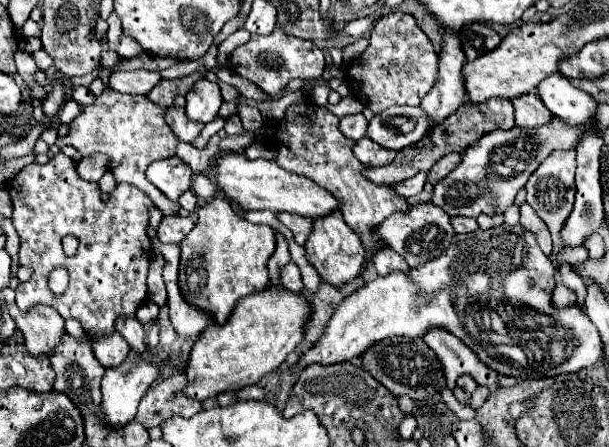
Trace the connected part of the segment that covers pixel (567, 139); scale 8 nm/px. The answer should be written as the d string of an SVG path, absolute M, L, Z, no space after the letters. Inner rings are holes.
M559 118L541 130L523 130L519 126L509 130L493 130L473 142L463 152L463 160L457 170L435 184L431 202L443 208L449 216L477 218L481 212L489 216L503 214L547 154L559 148L573 148L575 140L577 134L573 134L573 130L569 130Z

